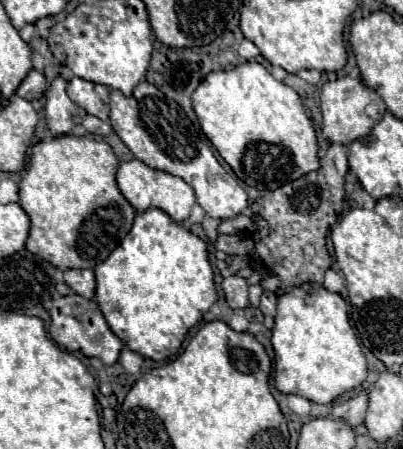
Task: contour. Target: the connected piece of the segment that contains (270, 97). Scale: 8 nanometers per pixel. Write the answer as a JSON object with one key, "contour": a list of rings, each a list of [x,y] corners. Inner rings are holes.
{"contour":[[[244,62],[226,72],[210,72],[194,92],[194,112],[200,128],[218,154],[228,162],[234,174],[252,188],[276,190],[312,170],[318,170],[318,142],[312,120],[304,112],[300,96],[286,84],[272,78],[272,74],[258,62]]]}

